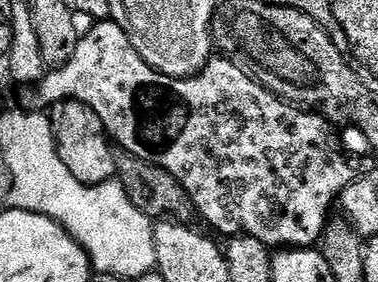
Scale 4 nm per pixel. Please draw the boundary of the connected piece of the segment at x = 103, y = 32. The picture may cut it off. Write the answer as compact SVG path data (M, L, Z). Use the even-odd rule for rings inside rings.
M114 22L96 23L94 28L81 37L76 50L73 51L73 56L63 65L52 67L32 92L35 93L23 100L22 107L24 109L43 110L52 104L60 104L62 100L79 100L85 106L89 106L93 110L93 114L97 114L97 118L103 123L103 129L107 131L108 137L120 149L143 159L146 163L165 169L177 178L181 186L188 191L189 198L195 204L196 213L201 218L203 215L204 222L208 224L206 227L208 229L216 228L223 238L252 236L257 238L257 242L265 242L267 247L272 250L309 248L318 245L322 241L323 228L329 219L327 211L330 210L331 203L334 200L336 203L342 197L343 191L350 184L354 184L357 179L357 171L355 172L354 166L347 161L347 156L343 153L343 144L339 141L338 130L335 129L338 127L326 116L320 116L314 110L296 106L274 95L266 86L257 83L244 68L238 68L232 60L226 58L208 60L199 75L186 76L184 80L161 74L157 69L150 68L141 58L141 54L137 54L137 50L133 50L133 42L129 42L125 30L121 30L121 26Z

